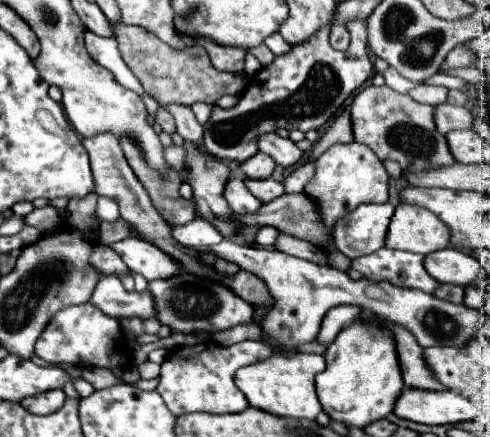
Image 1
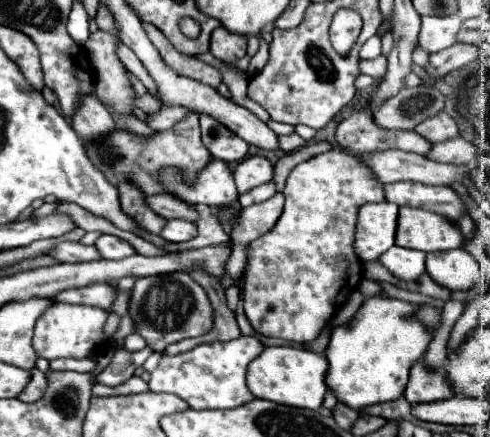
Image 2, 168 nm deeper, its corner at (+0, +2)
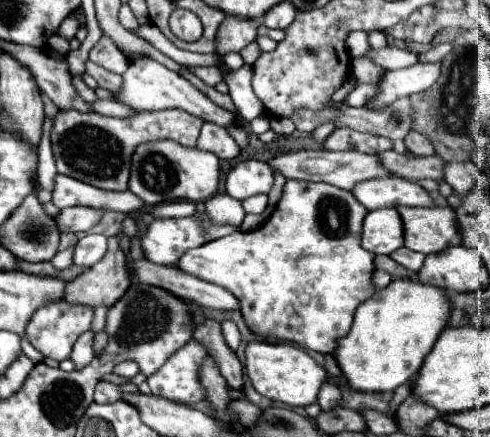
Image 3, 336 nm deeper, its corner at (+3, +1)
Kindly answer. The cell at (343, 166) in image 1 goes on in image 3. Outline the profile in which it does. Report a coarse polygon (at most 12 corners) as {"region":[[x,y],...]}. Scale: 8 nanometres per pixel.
{"region":[[286,181],[176,269],[328,355],[374,295],[350,191]]}

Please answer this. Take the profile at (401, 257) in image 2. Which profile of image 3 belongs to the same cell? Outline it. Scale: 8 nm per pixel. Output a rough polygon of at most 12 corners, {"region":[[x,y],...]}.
{"region":[[406,247],[392,251],[396,263],[410,271],[418,271],[424,263],[422,253]]}

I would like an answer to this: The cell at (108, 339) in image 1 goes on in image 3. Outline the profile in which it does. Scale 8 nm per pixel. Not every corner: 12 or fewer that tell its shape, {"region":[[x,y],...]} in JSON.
{"region":[[66,301],[40,307],[26,339],[56,361],[90,329],[94,309]]}

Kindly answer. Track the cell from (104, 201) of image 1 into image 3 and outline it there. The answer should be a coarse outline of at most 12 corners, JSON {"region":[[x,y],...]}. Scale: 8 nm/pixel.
{"region":[[76,245],[66,247],[52,259],[58,269],[72,263],[72,249]]}

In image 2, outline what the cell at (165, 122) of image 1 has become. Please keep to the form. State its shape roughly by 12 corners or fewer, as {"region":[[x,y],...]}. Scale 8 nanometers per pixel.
{"region":[[147,92],[135,94],[135,108],[153,114],[159,110],[159,102]]}

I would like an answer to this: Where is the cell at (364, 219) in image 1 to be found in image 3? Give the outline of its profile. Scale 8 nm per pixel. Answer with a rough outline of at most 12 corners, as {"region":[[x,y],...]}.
{"region":[[396,209],[364,217],[362,247],[390,255],[402,245]]}

